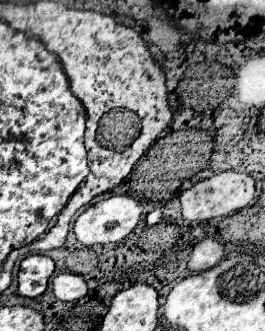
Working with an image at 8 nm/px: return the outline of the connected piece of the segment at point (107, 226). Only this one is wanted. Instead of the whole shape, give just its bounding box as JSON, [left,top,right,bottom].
[74,195,142,245]

